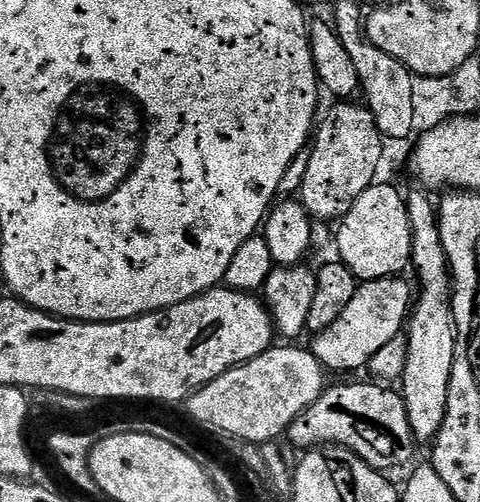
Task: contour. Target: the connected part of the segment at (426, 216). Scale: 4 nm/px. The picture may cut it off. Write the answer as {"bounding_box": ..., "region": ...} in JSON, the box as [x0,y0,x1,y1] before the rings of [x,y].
{"bounding_box":[402,188,458,444],"region":[[[416,188],[416,191],[411,195],[407,195],[406,201],[408,204],[408,215],[410,216],[410,224],[412,225],[412,261],[411,265],[416,266],[416,278],[420,281],[420,290],[418,286],[418,293],[414,298],[414,305],[410,310],[410,321],[406,326],[406,337],[408,340],[408,359],[406,360],[406,368],[404,369],[404,377],[402,379],[402,397],[404,403],[406,404],[406,412],[408,413],[408,419],[410,420],[410,428],[414,432],[417,443],[424,444],[424,442],[431,443],[437,433],[439,433],[442,428],[442,422],[446,420],[446,410],[448,408],[448,397],[450,396],[450,380],[452,379],[452,373],[454,372],[454,364],[456,363],[458,357],[458,351],[456,348],[456,313],[452,307],[452,288],[454,285],[454,279],[450,273],[450,267],[448,264],[448,257],[444,251],[444,245],[442,244],[442,236],[440,235],[440,224],[438,221],[438,206],[435,201],[431,202],[424,194],[425,191],[420,188]]]}

